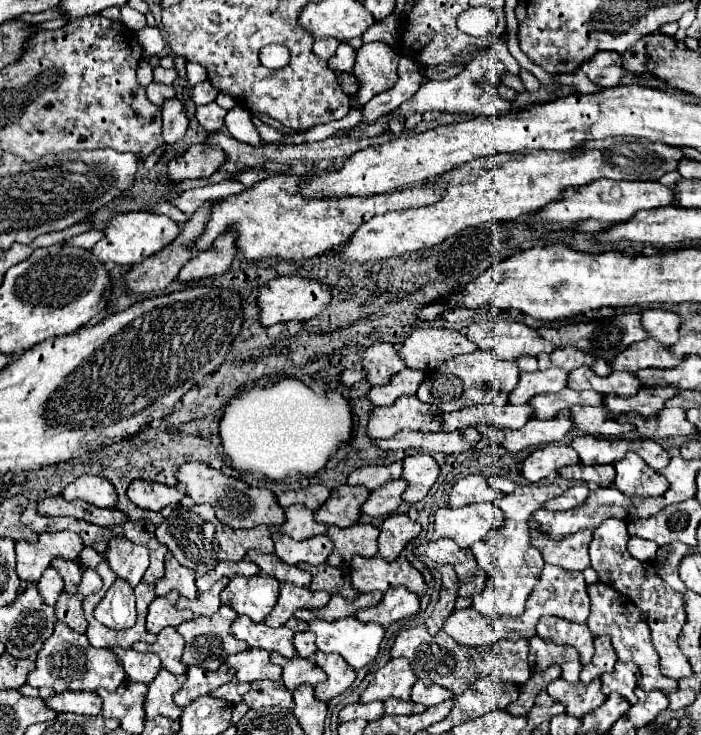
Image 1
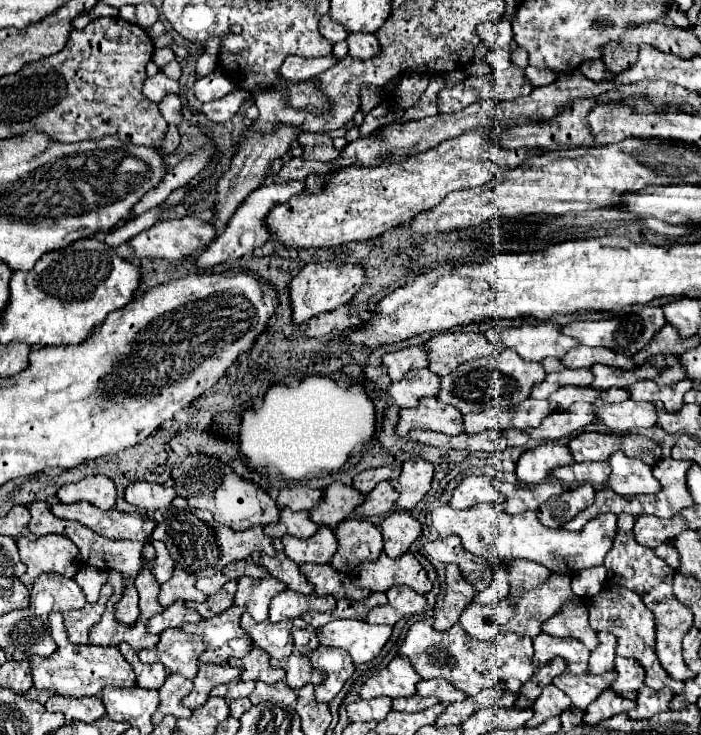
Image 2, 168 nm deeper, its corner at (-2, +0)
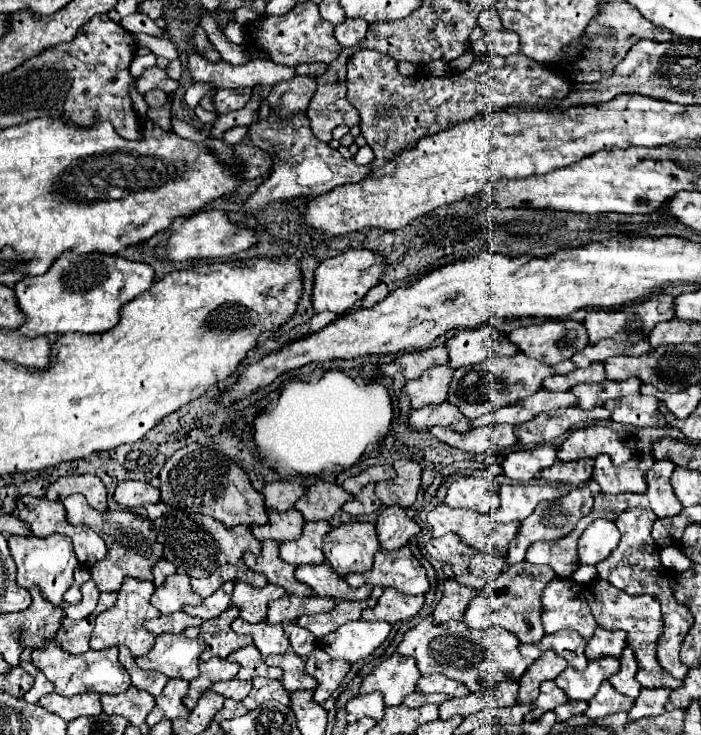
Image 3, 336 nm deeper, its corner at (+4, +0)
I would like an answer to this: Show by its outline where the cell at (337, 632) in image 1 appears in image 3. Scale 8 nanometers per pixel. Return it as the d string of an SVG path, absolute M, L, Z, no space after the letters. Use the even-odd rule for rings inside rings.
M349 621L333 633L317 639L317 647L327 651L331 659L355 663L371 655L389 635L391 625L385 621Z

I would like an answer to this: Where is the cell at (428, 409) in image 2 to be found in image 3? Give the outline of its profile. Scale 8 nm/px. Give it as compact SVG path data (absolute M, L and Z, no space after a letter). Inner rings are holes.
M439 403L439 405L423 405L419 409L411 409L409 425L415 427L415 431L431 429L435 425L449 427L457 433L467 433L471 429L471 421L461 415L457 407L451 403Z

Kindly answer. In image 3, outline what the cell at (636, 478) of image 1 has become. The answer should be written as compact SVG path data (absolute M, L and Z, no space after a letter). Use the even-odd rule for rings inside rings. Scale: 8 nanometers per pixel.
M597 455L593 467L593 479L601 485L603 493L645 493L645 473L651 469L653 457L639 455L623 465L613 465L609 455Z

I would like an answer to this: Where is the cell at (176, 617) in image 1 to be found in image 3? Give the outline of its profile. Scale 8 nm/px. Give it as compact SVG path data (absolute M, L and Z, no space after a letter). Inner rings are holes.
M175 611L171 615L165 615L165 617L161 615L157 619L147 621L145 629L149 633L155 633L155 635L159 635L159 633L181 633L185 627L191 627L191 625L195 627L195 625L201 625L201 623L203 621L199 617L191 617L183 611Z

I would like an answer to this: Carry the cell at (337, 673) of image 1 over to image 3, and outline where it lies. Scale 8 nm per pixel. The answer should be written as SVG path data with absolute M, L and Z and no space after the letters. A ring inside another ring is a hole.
M319 647L313 649L313 653L307 657L307 673L313 675L319 683L315 689L315 701L323 703L325 699L329 699L329 695L341 685L347 671L349 671L349 663L331 659Z

